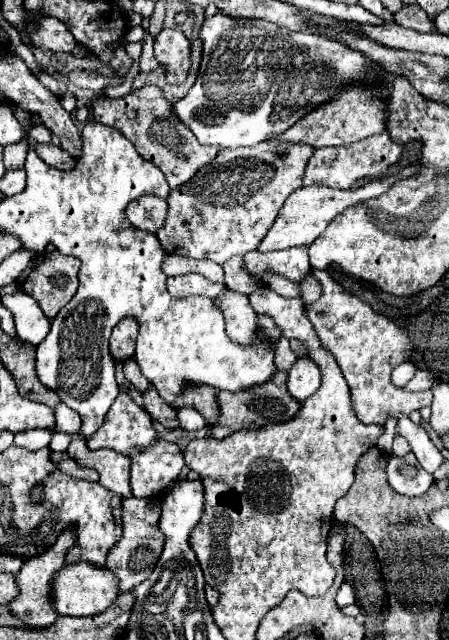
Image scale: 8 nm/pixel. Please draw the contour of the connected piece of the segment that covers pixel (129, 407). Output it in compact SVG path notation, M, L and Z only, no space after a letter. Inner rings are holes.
M120 391L116 401L112 403L104 425L88 437L88 447L92 451L96 449L114 449L126 457L132 459L132 471L130 471L130 489L134 497L152 497L158 495L162 489L172 483L180 475L180 469L184 467L182 449L176 443L168 443L166 439L156 435L158 431L152 425L152 417L148 411L138 405L128 393Z

